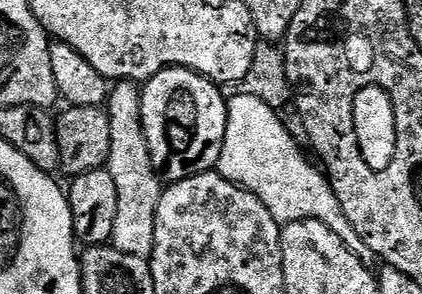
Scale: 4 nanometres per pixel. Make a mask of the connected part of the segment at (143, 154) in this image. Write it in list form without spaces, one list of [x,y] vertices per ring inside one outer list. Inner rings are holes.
[[[131,81],[113,84],[106,108],[110,119],[110,159],[106,168],[114,179],[114,187],[118,187],[118,216],[114,219],[110,244],[118,251],[126,251],[126,255],[148,259],[154,247],[154,223],[158,215],[162,177],[152,162],[148,137],[144,133],[141,90]]]

